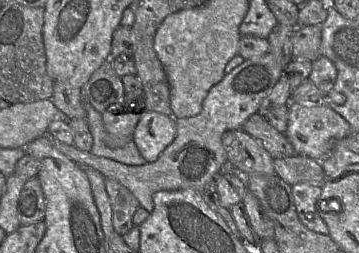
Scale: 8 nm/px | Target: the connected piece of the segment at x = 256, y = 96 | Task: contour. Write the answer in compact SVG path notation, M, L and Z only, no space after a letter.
M272 52L245 59L209 90L198 115L175 120L175 139L154 162L130 166L95 156L74 145L67 145L55 138L49 138L56 150L77 166L94 169L106 180L118 181L137 198L141 208L151 212L154 205L153 195L158 191L193 189L202 192L212 184L223 165L228 162L227 153L222 145L223 133L241 129L250 116L258 113L262 101L270 94L284 72L285 67L278 62Z

